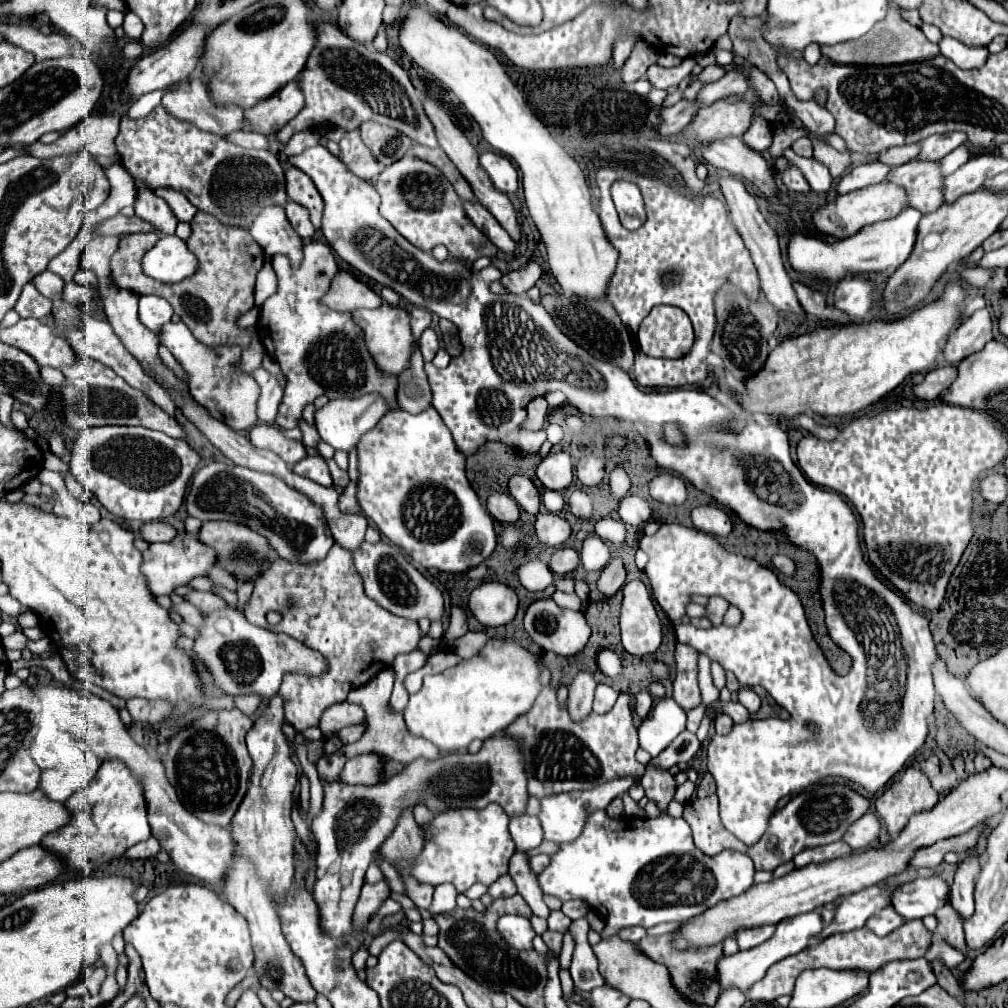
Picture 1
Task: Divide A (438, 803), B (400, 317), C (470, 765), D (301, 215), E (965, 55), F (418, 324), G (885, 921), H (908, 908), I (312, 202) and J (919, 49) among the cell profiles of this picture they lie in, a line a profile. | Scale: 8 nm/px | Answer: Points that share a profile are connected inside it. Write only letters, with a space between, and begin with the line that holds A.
A C
B
D
E
F
G
H
I
J

